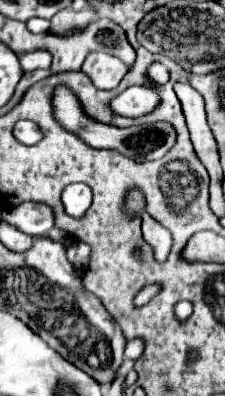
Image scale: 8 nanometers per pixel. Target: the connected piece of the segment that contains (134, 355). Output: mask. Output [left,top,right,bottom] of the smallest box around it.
[125,339,143,359]

